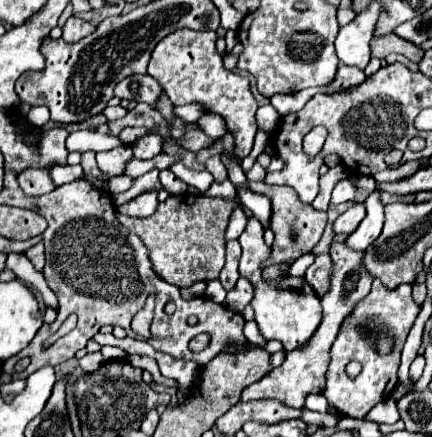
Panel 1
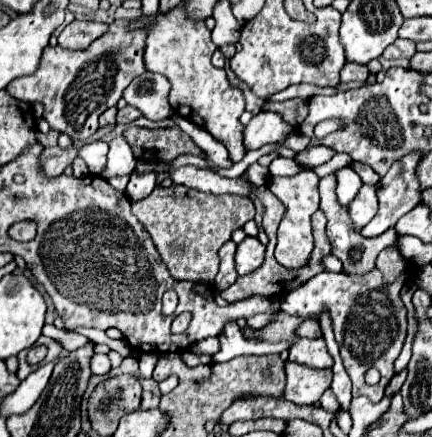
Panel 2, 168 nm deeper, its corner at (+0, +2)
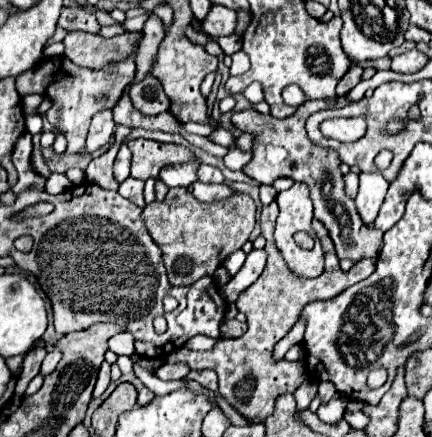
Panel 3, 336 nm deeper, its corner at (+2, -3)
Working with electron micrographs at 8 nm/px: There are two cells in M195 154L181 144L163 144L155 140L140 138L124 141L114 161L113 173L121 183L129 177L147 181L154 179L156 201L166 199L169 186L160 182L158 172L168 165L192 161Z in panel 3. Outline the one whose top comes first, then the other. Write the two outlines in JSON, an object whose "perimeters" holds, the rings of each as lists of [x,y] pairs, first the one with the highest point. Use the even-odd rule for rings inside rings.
{"perimeters":[[[[140,138],[129,140],[128,149],[132,154],[131,177],[147,181],[154,179],[156,201],[166,199],[169,186],[160,182],[158,172],[168,165],[183,164],[192,161],[195,154],[181,144],[163,144],[155,140]]],[[[127,142],[121,145],[121,148],[118,152],[118,156],[114,161],[113,173],[116,177],[115,179],[121,183],[124,182],[127,178],[131,177],[131,161],[132,154],[130,149],[128,149]]]]}

